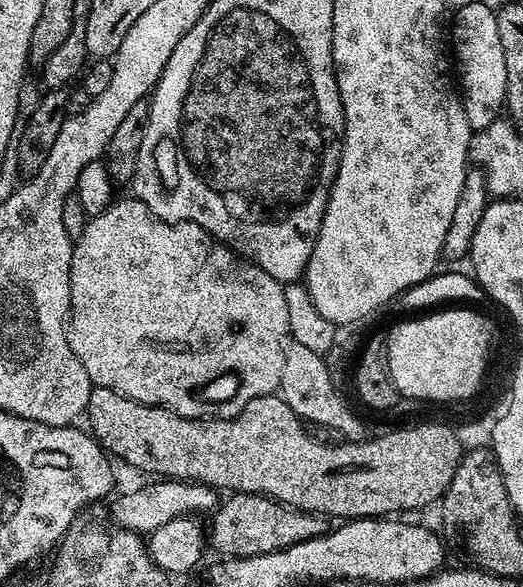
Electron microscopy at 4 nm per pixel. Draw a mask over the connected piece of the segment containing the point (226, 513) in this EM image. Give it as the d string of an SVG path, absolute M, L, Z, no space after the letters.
M237 494L225 497L222 504L217 505L212 518L212 530L210 526L210 546L220 553L220 556L228 558L252 558L256 554L269 554L275 550L285 550L287 546L298 544L302 540L310 540L314 536L325 533L325 519L319 514L310 514L302 510L294 510L291 506L277 502L274 498L268 498L265 494Z

